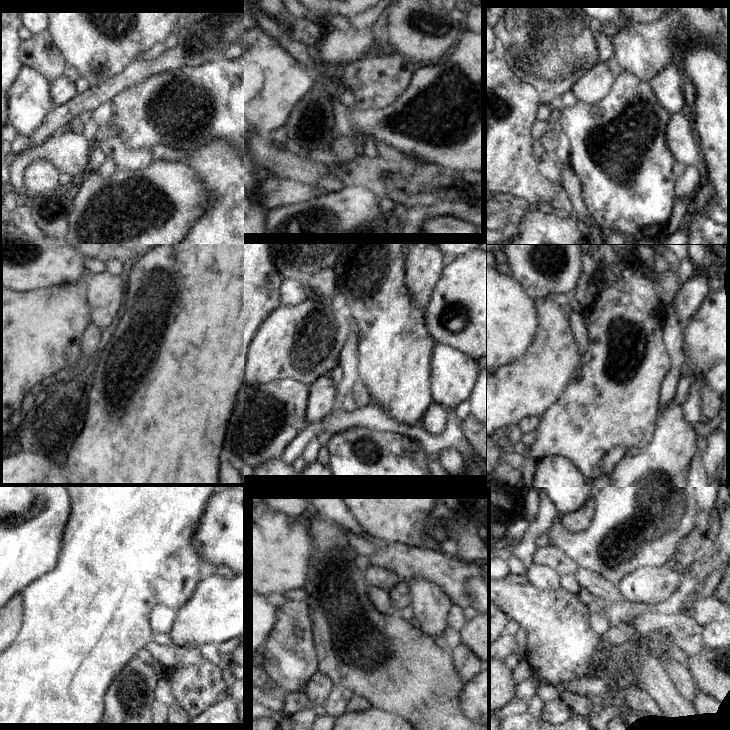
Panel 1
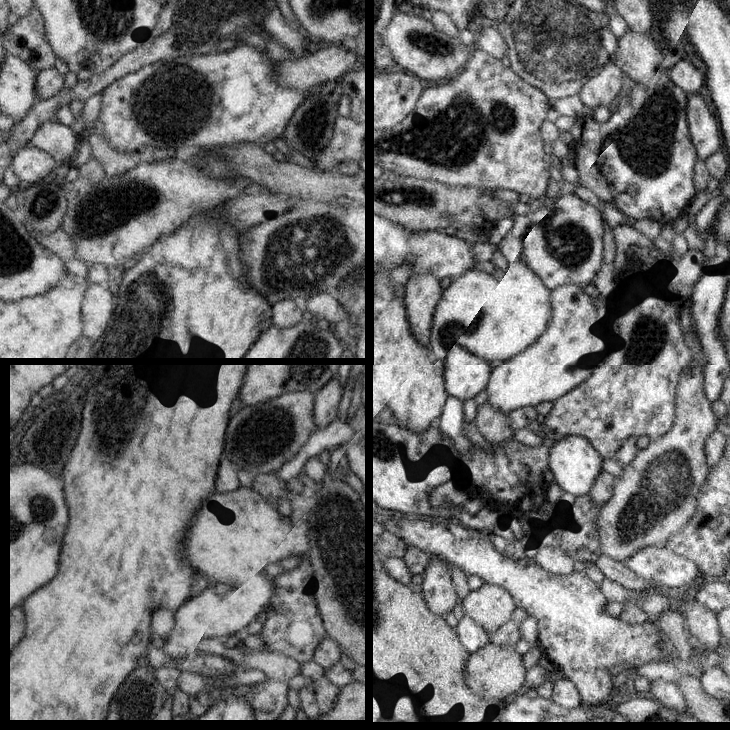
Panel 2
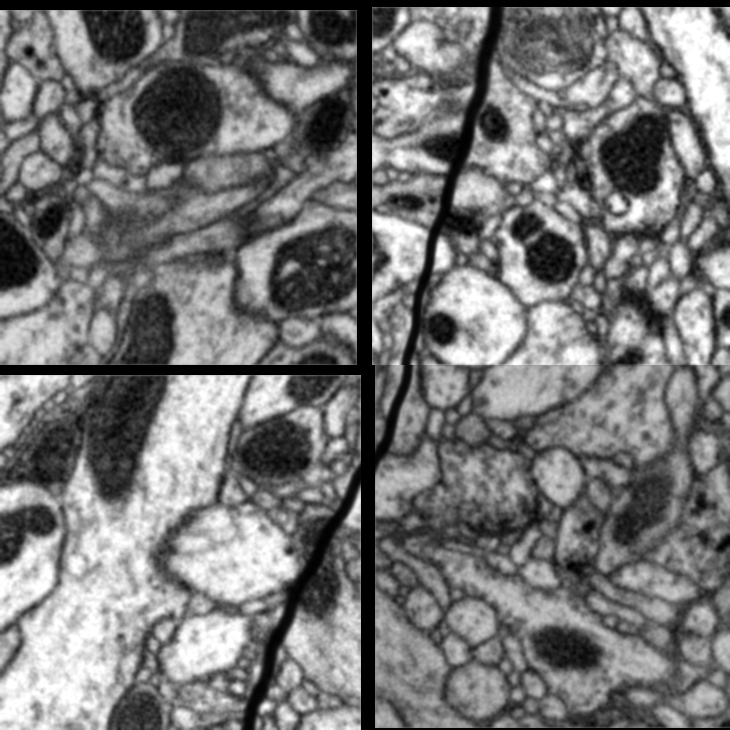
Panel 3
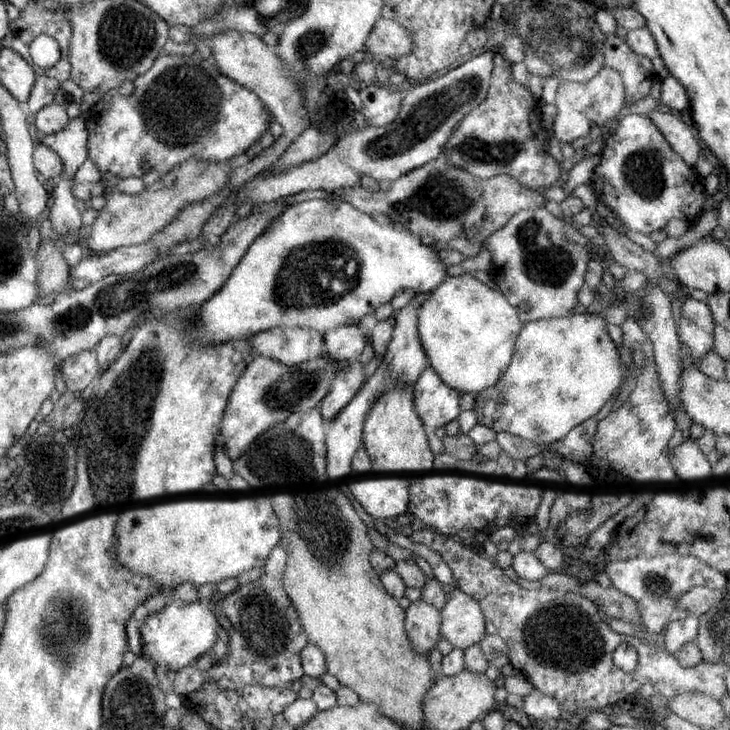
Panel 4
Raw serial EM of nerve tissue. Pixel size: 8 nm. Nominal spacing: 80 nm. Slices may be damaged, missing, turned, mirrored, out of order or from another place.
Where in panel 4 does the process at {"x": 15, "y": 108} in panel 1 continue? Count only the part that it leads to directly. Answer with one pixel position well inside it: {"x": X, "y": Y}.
{"x": 18, "y": 76}

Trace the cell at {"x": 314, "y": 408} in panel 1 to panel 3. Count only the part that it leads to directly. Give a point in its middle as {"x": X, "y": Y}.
{"x": 336, "y": 412}

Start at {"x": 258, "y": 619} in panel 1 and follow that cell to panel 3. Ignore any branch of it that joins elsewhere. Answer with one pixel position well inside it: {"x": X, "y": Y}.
{"x": 204, "y": 645}

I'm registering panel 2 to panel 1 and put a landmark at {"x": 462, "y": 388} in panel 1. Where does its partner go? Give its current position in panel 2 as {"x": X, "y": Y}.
{"x": 478, "y": 382}

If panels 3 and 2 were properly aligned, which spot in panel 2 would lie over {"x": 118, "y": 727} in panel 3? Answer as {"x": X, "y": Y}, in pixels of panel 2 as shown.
{"x": 115, "y": 714}

